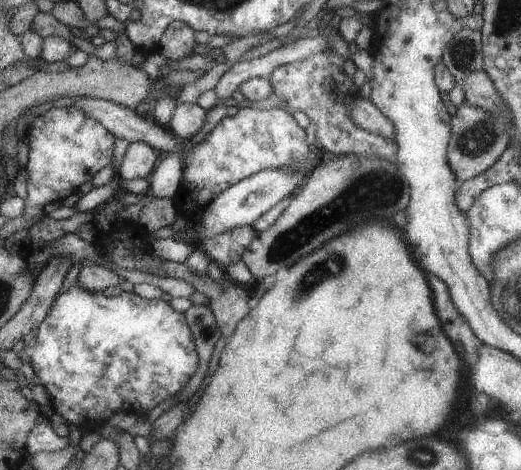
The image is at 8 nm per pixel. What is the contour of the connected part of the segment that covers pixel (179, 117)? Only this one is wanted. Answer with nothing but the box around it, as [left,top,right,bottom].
[166,103,205,140]

